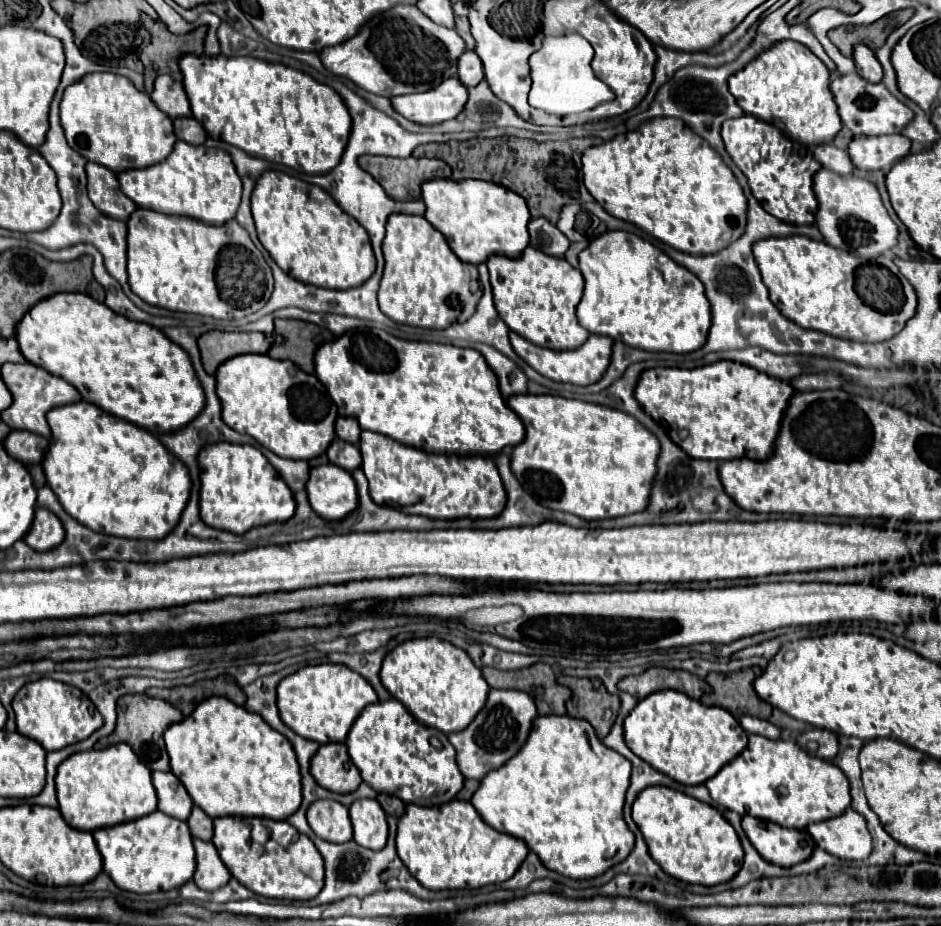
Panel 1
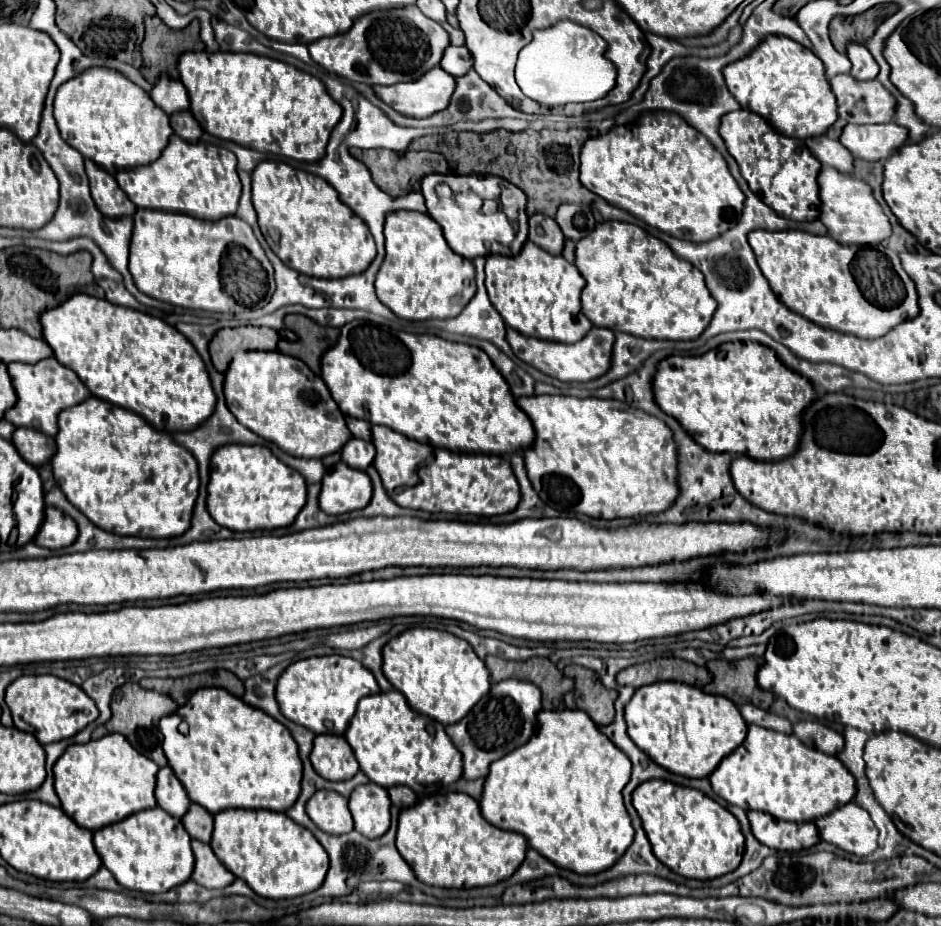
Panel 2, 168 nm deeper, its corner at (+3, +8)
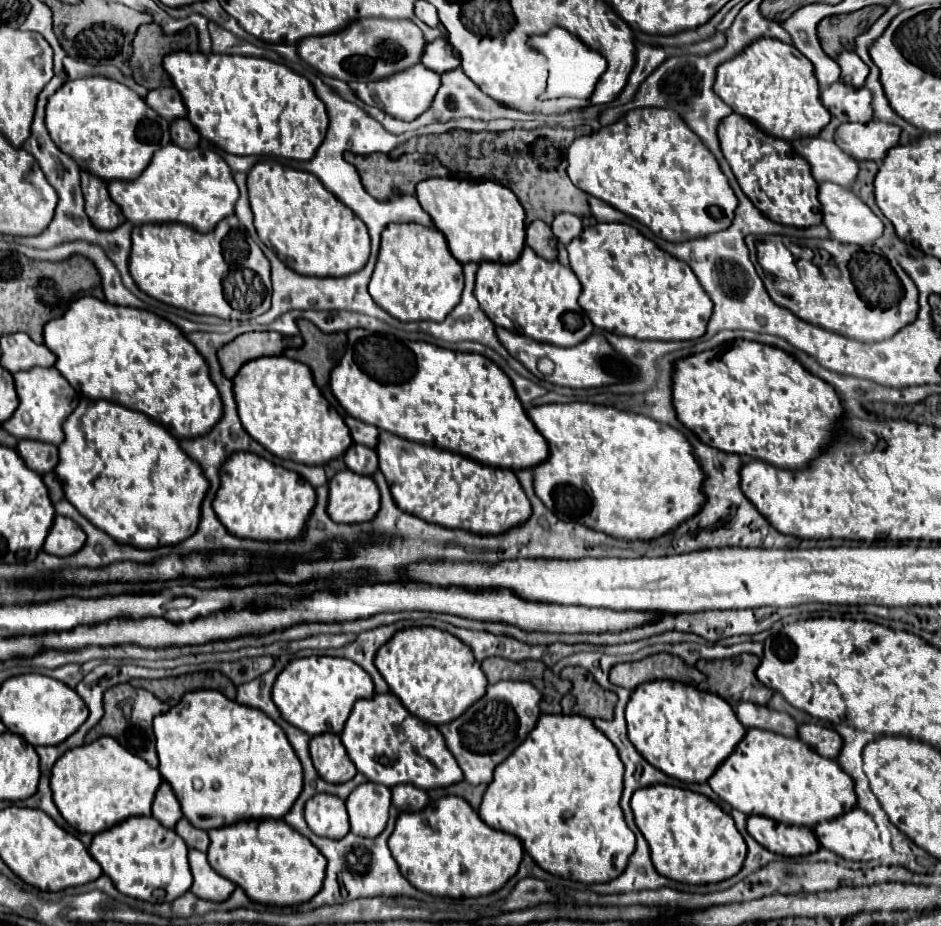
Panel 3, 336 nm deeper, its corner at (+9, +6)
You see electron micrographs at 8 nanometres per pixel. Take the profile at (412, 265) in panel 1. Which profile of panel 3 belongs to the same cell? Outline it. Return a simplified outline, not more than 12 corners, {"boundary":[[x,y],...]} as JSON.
{"boundary":[[391,223],[369,283],[399,321],[443,321],[463,269],[435,227]]}

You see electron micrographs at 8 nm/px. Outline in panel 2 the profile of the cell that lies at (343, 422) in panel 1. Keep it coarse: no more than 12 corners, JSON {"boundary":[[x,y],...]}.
{"boundary":[[347,417],[353,437],[371,441],[371,425],[367,421]]}

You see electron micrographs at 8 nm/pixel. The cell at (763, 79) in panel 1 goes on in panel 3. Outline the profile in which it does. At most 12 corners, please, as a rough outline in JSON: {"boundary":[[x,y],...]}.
{"boundary":[[757,39],[715,93],[761,131],[817,137],[831,119],[811,61]]}

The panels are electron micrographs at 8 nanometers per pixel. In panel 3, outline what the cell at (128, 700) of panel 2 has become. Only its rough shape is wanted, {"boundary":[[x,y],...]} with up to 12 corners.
{"boundary":[[129,683],[105,691],[85,741],[111,735],[157,767],[153,719],[169,711]]}

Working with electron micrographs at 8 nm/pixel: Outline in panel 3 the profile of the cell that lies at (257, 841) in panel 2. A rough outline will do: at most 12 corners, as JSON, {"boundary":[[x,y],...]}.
{"boundary":[[285,821],[209,831],[209,863],[247,897],[295,905],[325,877]]}

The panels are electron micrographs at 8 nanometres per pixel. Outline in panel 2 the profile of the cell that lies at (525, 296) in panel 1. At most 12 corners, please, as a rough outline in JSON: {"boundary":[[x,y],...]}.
{"boundary":[[527,241],[489,255],[485,287],[507,327],[575,343],[593,327],[585,279]]}

